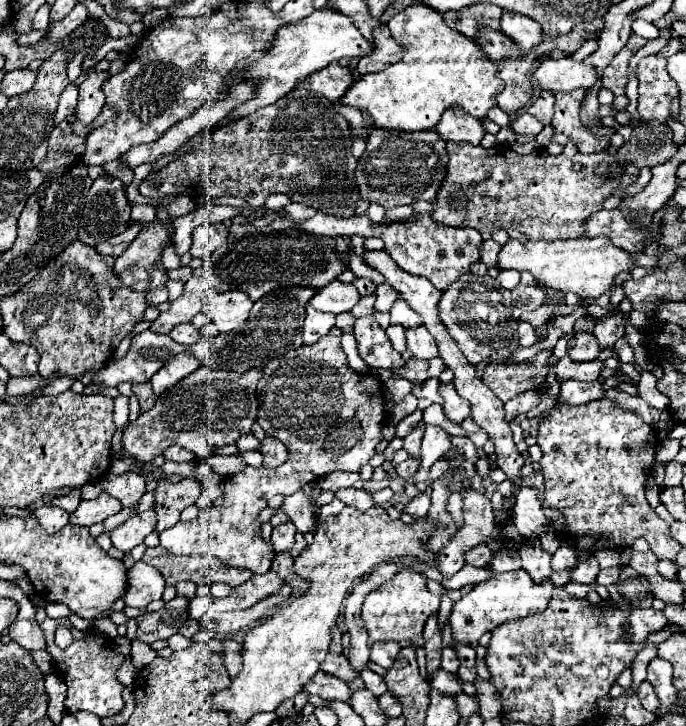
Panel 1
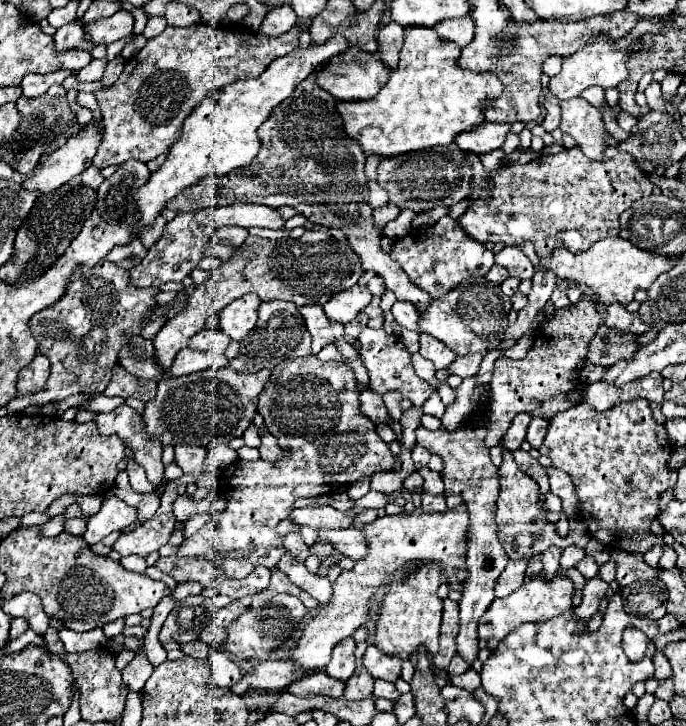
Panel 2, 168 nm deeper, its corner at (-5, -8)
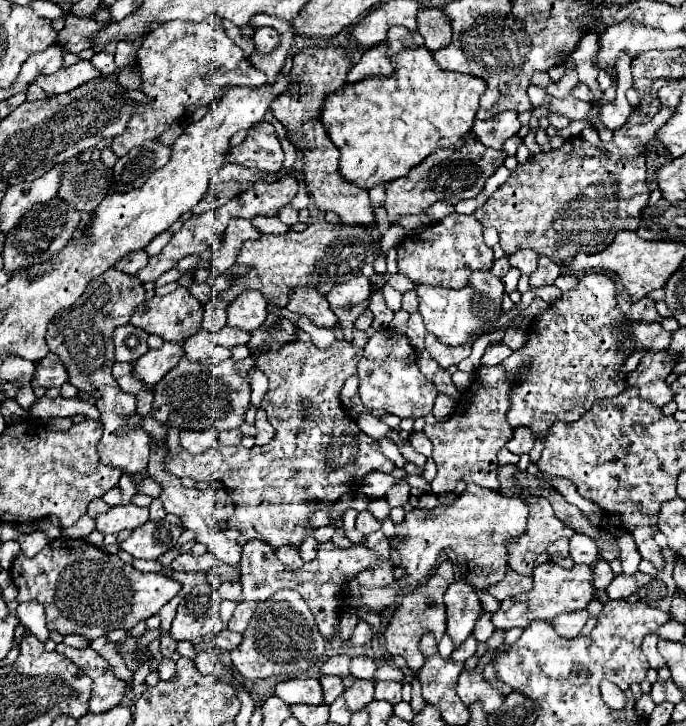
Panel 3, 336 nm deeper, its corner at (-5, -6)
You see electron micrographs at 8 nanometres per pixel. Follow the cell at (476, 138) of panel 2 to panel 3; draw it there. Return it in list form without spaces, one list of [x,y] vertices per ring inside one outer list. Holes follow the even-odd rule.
[[[504,111],[502,115],[496,115],[488,121],[476,121],[474,129],[472,129],[472,137],[476,141],[480,141],[486,147],[492,149],[502,149],[504,141],[512,135],[518,133],[520,129],[520,121],[518,121],[518,113],[514,111]]]

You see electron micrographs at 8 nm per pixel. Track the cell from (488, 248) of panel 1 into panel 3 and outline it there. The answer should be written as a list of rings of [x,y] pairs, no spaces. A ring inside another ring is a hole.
[[[520,249],[520,251],[512,253],[508,259],[510,259],[510,267],[520,269],[520,273],[524,273],[524,275],[534,273],[536,265],[538,265],[538,253],[534,253],[532,249]]]

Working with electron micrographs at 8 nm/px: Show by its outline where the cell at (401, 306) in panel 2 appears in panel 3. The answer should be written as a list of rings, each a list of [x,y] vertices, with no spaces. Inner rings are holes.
[[[406,291],[402,295],[402,309],[408,311],[408,313],[414,313],[416,307],[418,307],[418,295],[416,295],[416,291]]]

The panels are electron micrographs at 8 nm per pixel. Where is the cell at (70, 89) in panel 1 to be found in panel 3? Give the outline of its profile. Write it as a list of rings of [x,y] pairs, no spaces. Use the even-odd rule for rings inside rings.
[[[98,53],[90,59],[90,63],[102,73],[102,75],[110,75],[114,69],[116,69],[116,63],[114,63],[114,53]]]

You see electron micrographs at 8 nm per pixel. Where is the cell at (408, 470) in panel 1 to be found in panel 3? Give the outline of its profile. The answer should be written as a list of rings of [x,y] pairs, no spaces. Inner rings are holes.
[[[424,433],[412,435],[412,437],[410,437],[410,445],[414,447],[414,451],[422,453],[424,457],[430,457],[430,453],[432,453],[432,443],[428,441],[428,437],[426,437]]]

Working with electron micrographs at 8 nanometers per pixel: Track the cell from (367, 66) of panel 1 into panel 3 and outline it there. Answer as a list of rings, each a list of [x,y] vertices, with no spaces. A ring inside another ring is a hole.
[[[394,25],[394,29],[390,29],[386,45],[388,45],[388,57],[392,57],[394,53],[398,53],[400,49],[406,47],[416,47],[422,45],[424,39],[420,33],[412,33],[408,29],[402,29],[402,25]]]

